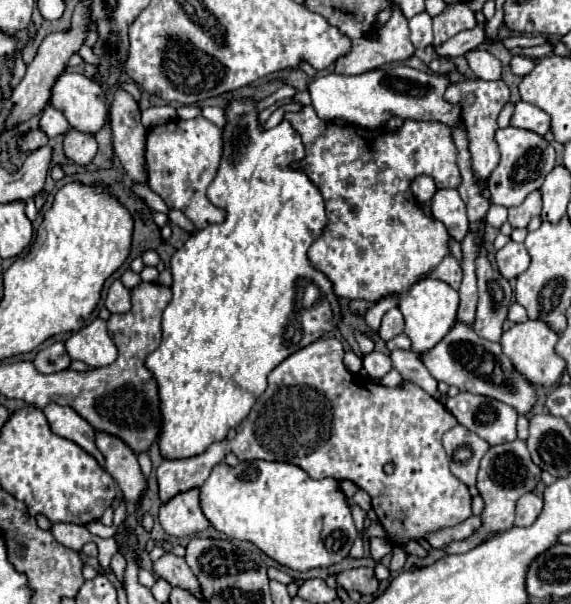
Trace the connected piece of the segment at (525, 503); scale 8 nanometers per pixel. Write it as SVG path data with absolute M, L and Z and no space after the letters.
M524 494L516 504L516 520L514 526L530 526L536 522L542 512L542 498L536 494Z

